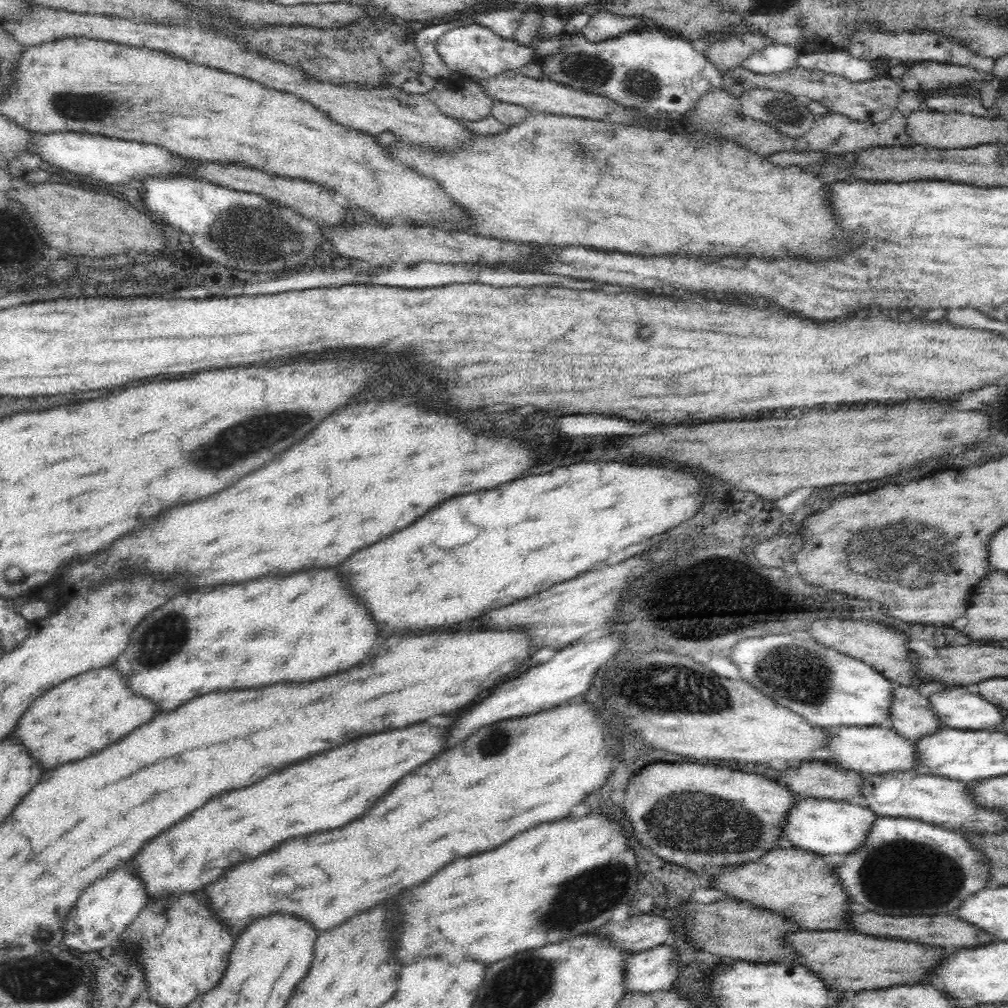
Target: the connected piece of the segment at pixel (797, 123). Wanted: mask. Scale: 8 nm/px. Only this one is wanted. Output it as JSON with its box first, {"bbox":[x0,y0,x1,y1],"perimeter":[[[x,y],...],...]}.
{"bbox":[739,89,817,139],"perimeter":[[[752,89],[739,98],[742,112],[757,121],[769,124],[784,135],[799,139],[815,125],[817,117],[812,114],[806,102],[784,91]]]}

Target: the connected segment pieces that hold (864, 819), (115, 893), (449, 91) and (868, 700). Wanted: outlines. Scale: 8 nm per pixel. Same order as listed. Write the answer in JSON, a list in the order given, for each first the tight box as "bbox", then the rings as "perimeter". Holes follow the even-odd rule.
[{"bbox":[778,798,877,857],"perimeter":[[[806,798],[796,800],[782,822],[778,841],[783,847],[810,851],[822,857],[830,854],[848,854],[866,840],[866,834],[877,816],[866,806],[849,801]]]},{"bbox":[64,864,150,952],"perimeter":[[[124,864],[98,879],[78,898],[64,926],[64,944],[78,952],[96,952],[110,946],[138,916],[150,898],[134,871]]]},{"bbox":[427,78,495,121],"perimeter":[[[452,78],[434,82],[434,88],[427,92],[427,97],[444,112],[456,120],[479,121],[491,114],[495,99],[490,98],[481,84],[474,83],[466,78]]]},{"bbox":[730,634,893,727],"perimeter":[[[770,634],[760,638],[746,638],[733,645],[730,661],[738,668],[740,678],[753,686],[759,694],[806,719],[813,727],[883,726],[886,710],[893,696],[890,684],[881,673],[844,656],[812,638],[798,640],[788,634]],[[770,662],[782,662],[782,672],[766,672]]]}]

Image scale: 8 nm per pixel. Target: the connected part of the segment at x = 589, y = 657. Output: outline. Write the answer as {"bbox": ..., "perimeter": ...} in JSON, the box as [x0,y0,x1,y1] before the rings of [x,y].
{"bbox":[446,636,622,750],"perimeter":[[[604,636],[598,640],[582,640],[582,644],[578,646],[570,646],[560,650],[550,662],[540,664],[530,668],[528,672],[524,672],[520,678],[514,678],[510,682],[500,684],[486,700],[478,702],[476,706],[472,706],[466,714],[462,714],[448,730],[446,734],[446,750],[454,748],[458,742],[466,740],[468,736],[472,736],[478,728],[482,726],[490,726],[496,722],[524,718],[530,714],[538,714],[538,710],[550,710],[558,704],[568,702],[570,698],[576,698],[580,694],[586,692],[586,688],[592,684],[592,678],[596,674],[596,670],[600,666],[604,666],[606,662],[610,662],[610,658],[616,656],[616,652],[622,648],[616,636]]]}

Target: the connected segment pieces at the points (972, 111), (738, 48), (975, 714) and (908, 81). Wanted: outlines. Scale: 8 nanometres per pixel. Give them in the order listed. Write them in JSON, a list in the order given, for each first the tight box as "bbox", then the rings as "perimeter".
[{"bbox":[925,95,1000,118],"perimeter":[[[932,95],[925,100],[925,110],[938,110],[943,113],[964,113],[984,118],[999,118],[1000,113],[991,114],[991,111],[981,104],[981,101],[972,96],[962,95]]]},{"bbox":[698,33,773,73],"perimeter":[[[746,33],[730,36],[730,38],[717,38],[703,40],[698,47],[722,73],[734,69],[742,64],[742,60],[754,52],[762,50],[773,40],[766,35]]]},{"bbox":[929,687,1002,731],"perimeter":[[[948,687],[929,698],[930,709],[941,726],[958,730],[1002,731],[1002,712],[990,702],[968,692],[967,687]]]},{"bbox":[898,61,994,91],"perimeter":[[[922,61],[908,64],[907,71],[898,80],[903,91],[922,91],[958,86],[964,82],[994,80],[993,73],[982,74],[970,67]]]}]

